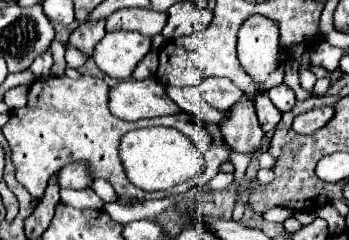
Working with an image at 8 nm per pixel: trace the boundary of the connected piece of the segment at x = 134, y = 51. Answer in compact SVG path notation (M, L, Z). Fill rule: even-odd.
M119 30L105 34L105 38L97 44L93 52L93 60L97 62L103 74L117 80L127 80L131 78L141 58L149 52L149 48L151 48L149 36Z

